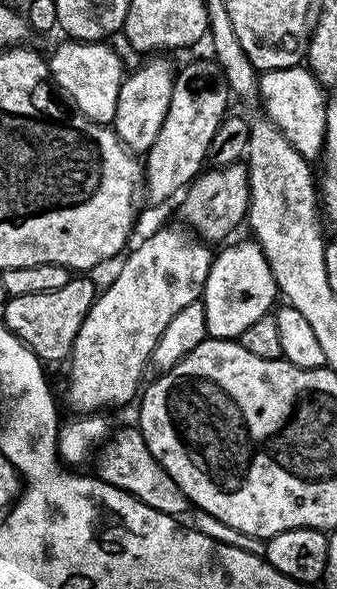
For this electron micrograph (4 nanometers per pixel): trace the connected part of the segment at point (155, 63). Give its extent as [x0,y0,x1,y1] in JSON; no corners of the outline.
[112,55,176,155]

